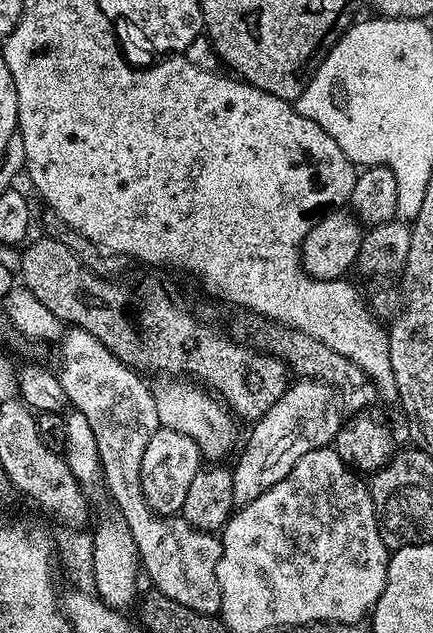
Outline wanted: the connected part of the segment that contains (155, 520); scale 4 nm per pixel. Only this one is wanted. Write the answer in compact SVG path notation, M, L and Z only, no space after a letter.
M68 328L62 334L61 340L63 342L59 345L59 369L57 368L59 382L67 395L70 408L85 415L85 419L89 419L89 427L93 427L93 439L97 439L102 484L107 484L107 493L119 508L116 509L118 516L122 517L123 522L131 529L135 545L139 549L142 568L155 584L152 586L169 599L177 599L177 603L193 611L218 614L221 595L215 578L215 564L219 561L220 538L215 533L202 533L195 529L182 515L156 515L141 491L141 459L145 455L145 447L149 447L149 439L153 439L153 435L161 428L157 407L154 405L152 386L147 386L142 381L144 378L136 370L130 369L124 361L117 359L97 338L89 335L84 329Z

